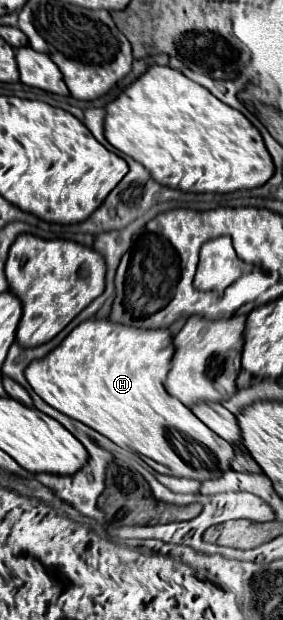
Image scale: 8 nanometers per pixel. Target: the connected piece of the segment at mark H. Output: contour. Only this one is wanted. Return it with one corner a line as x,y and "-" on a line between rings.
88,319
74,327
54,351
30,363
24,375
32,391
50,407
92,427
116,445
130,447
154,471
198,481
216,479
230,469
232,445
228,445
224,439
218,439
218,435
214,435
208,427
202,427
202,423
194,419
194,413
186,405
166,393
164,379
170,369
172,355
174,345
168,329
136,329
112,323
108,319

